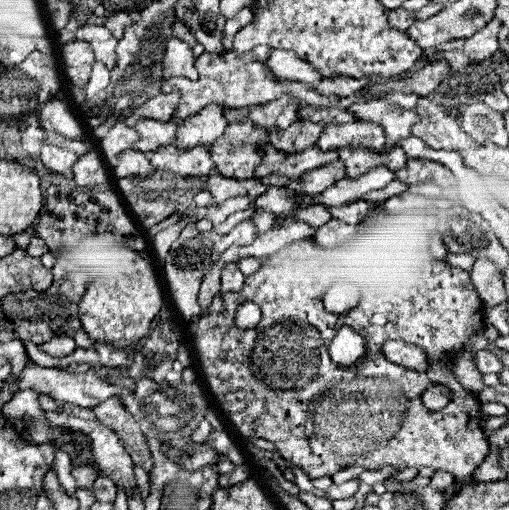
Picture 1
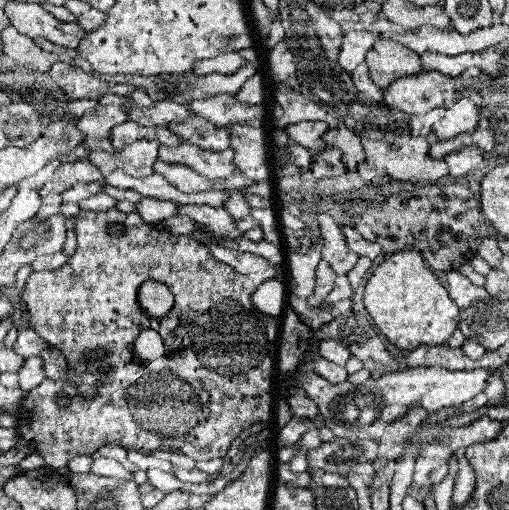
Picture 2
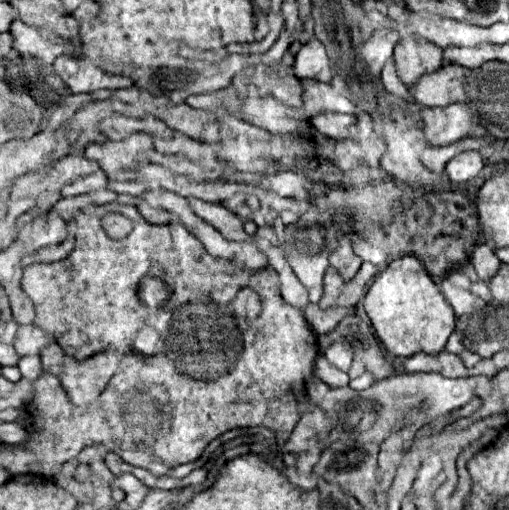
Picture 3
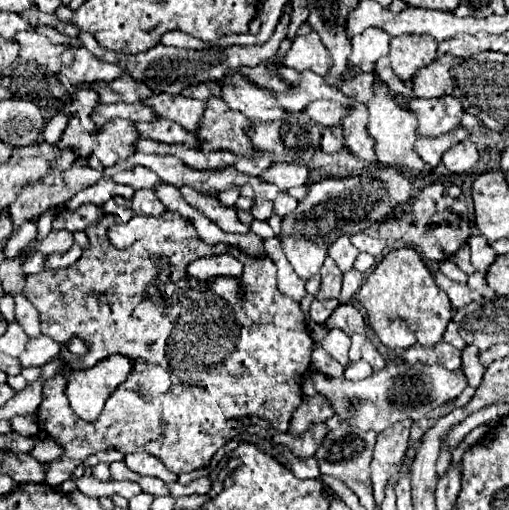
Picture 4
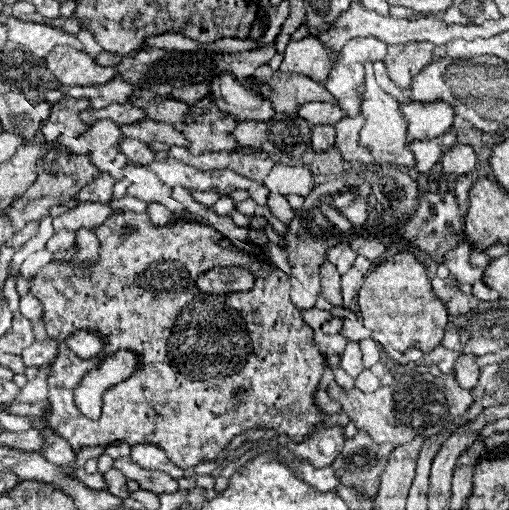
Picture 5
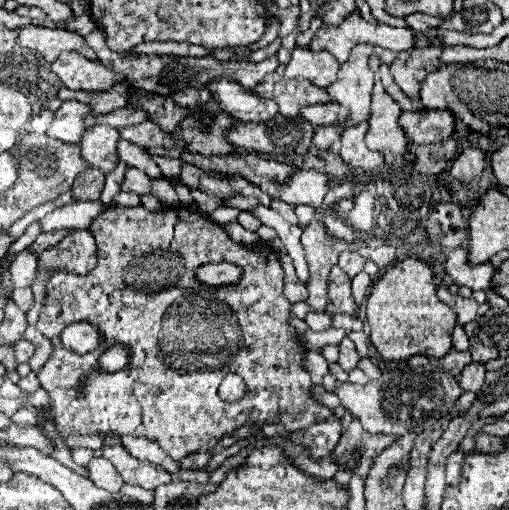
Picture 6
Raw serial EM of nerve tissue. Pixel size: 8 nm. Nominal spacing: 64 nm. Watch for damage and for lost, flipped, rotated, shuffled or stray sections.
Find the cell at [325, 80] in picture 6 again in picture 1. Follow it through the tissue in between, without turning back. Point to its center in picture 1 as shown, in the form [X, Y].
[178, 63]

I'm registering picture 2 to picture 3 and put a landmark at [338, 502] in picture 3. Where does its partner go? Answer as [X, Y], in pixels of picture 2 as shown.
[337, 496]

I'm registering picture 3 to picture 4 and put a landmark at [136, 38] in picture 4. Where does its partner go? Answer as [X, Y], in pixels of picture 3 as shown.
[140, 47]

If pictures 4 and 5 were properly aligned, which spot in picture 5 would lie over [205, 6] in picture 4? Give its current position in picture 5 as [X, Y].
[201, 10]

